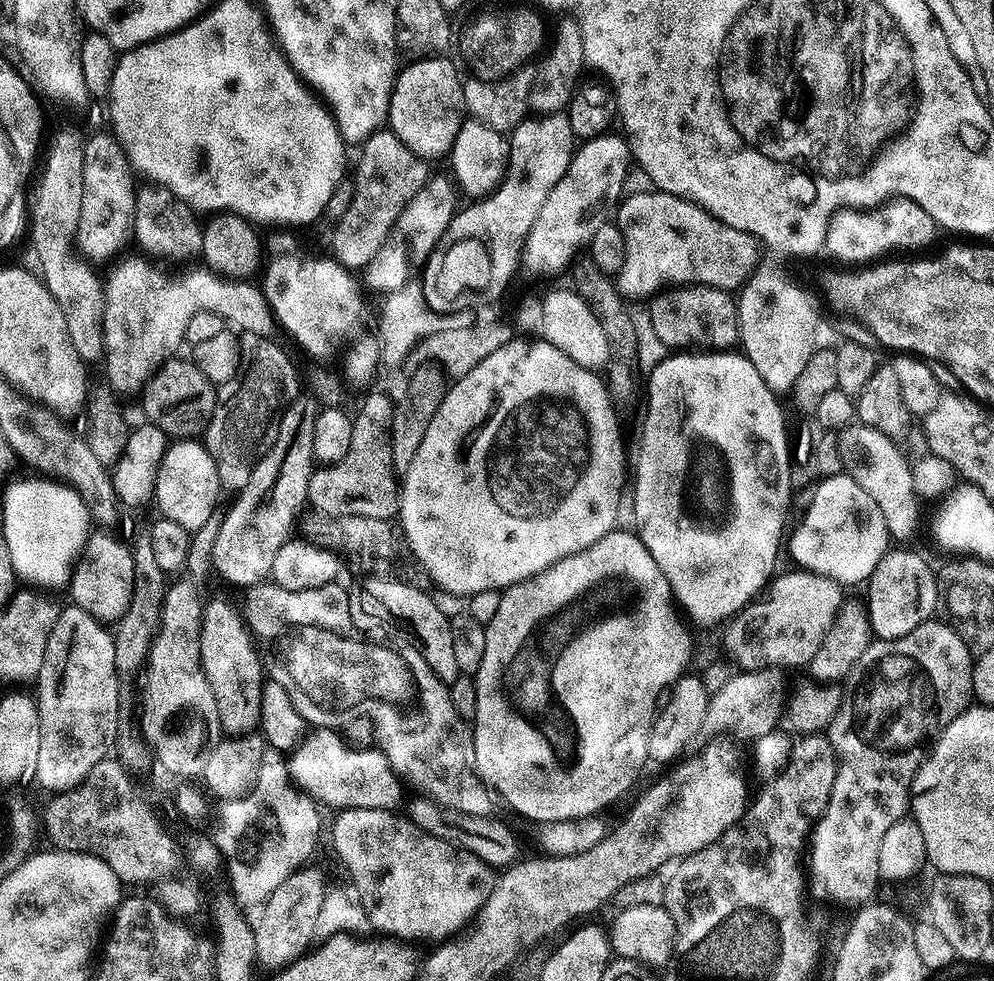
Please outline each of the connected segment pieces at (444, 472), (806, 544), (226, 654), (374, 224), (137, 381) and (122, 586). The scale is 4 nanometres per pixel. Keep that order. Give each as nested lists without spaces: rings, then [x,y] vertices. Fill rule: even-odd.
[[[513,338],[508,344],[502,346],[498,350],[494,350],[492,354],[478,362],[476,366],[468,374],[457,379],[455,383],[449,387],[444,393],[444,401],[438,406],[438,410],[434,414],[434,418],[430,422],[430,426],[426,430],[426,436],[422,438],[422,444],[418,446],[418,452],[414,454],[414,458],[410,462],[408,468],[403,469],[402,483],[400,489],[400,514],[398,523],[404,530],[404,537],[410,546],[412,555],[419,567],[428,571],[428,576],[441,588],[444,592],[453,592],[456,596],[467,598],[478,594],[478,590],[501,590],[509,588],[511,584],[517,584],[523,580],[528,580],[532,576],[538,575],[542,570],[548,568],[554,562],[558,562],[564,556],[569,556],[571,552],[582,550],[586,546],[593,544],[598,538],[605,536],[608,532],[613,531],[617,527],[616,511],[620,508],[620,487],[624,484],[624,446],[620,438],[620,430],[618,428],[618,420],[616,418],[617,411],[608,394],[607,383],[603,379],[600,380],[595,371],[590,368],[578,366],[578,362],[574,362],[570,358],[566,358],[566,354],[562,354],[562,350],[558,350],[558,346],[550,346],[543,338],[535,338],[536,340],[519,340]]]
[[[846,474],[839,476],[825,476],[819,481],[820,484],[812,492],[812,501],[800,520],[796,529],[791,529],[786,540],[786,548],[792,551],[792,556],[797,560],[801,569],[813,572],[819,576],[830,578],[834,583],[841,586],[848,584],[863,585],[874,574],[874,566],[884,557],[885,552],[890,548],[890,537],[888,527],[882,518],[882,510],[878,510],[878,502],[854,482]]]
[[[212,600],[203,605],[204,619],[200,622],[200,661],[214,690],[214,703],[218,706],[221,733],[244,736],[260,726],[260,691],[263,688],[262,661],[247,625],[239,611],[224,600]]]
[[[381,130],[369,136],[359,152],[360,161],[356,164],[356,176],[352,180],[350,206],[346,214],[335,221],[330,237],[331,255],[349,270],[364,267],[379,254],[400,212],[430,179],[429,165],[415,156],[391,130]]]
[[[135,254],[129,260],[121,259],[115,265],[116,269],[104,280],[104,358],[102,367],[108,375],[107,387],[113,393],[121,397],[132,396],[143,393],[144,385],[148,379],[163,366],[167,360],[173,359],[185,343],[186,322],[200,308],[209,308],[218,315],[224,317],[225,321],[233,329],[241,333],[249,332],[259,336],[272,336],[278,323],[272,314],[272,308],[255,283],[246,280],[225,280],[223,276],[217,276],[211,270],[204,272],[188,272],[181,280],[167,280],[151,259],[143,255]]]
[[[96,530],[89,535],[76,567],[72,569],[71,603],[86,610],[105,626],[115,625],[130,606],[130,594],[134,594],[134,558],[131,547],[119,535]]]

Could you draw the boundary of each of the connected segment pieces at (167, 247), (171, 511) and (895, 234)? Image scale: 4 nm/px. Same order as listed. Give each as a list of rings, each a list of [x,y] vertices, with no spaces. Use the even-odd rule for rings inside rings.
[[[159,186],[137,187],[134,206],[134,240],[137,245],[140,243],[141,253],[157,261],[197,259],[202,250],[204,230],[201,221],[196,220],[199,220],[197,213],[170,190]]]
[[[180,438],[169,443],[156,475],[154,504],[160,507],[159,515],[170,518],[170,522],[178,522],[178,526],[185,528],[188,533],[196,534],[199,528],[213,523],[220,495],[222,489],[218,466],[214,466],[214,458],[210,458],[203,443],[196,438]]]
[[[896,196],[889,199],[881,212],[875,210],[836,210],[828,217],[828,229],[824,239],[823,251],[829,252],[836,260],[841,260],[844,266],[864,266],[869,262],[879,261],[887,257],[895,248],[924,248],[938,233],[938,226],[922,206],[918,206],[913,200],[907,200],[905,196]]]

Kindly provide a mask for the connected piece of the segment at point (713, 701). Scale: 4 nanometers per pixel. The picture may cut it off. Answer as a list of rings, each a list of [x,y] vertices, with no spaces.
[[[763,668],[757,672],[740,670],[729,675],[722,687],[708,697],[703,731],[708,731],[707,735],[712,738],[721,734],[732,734],[728,732],[737,732],[738,735],[745,736],[748,742],[755,742],[759,736],[773,731],[779,725],[776,723],[782,720],[780,687],[783,686],[784,680],[780,676],[783,675],[774,668]]]

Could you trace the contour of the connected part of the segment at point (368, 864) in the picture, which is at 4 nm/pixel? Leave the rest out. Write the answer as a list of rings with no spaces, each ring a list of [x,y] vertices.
[[[346,808],[339,813],[340,816],[332,824],[332,848],[336,851],[338,859],[344,863],[344,868],[348,871],[347,878],[350,884],[356,888],[361,898],[361,906],[368,917],[368,923],[373,929],[377,928],[377,933],[388,938],[395,938],[401,942],[413,942],[412,940],[436,940],[432,942],[444,942],[455,937],[461,930],[467,929],[473,923],[474,917],[480,911],[481,906],[486,902],[486,898],[492,893],[494,883],[494,869],[491,864],[484,860],[479,860],[456,847],[448,844],[445,840],[440,840],[437,836],[432,836],[428,832],[423,832],[417,824],[412,823],[407,815],[395,816],[395,811],[386,808]]]

